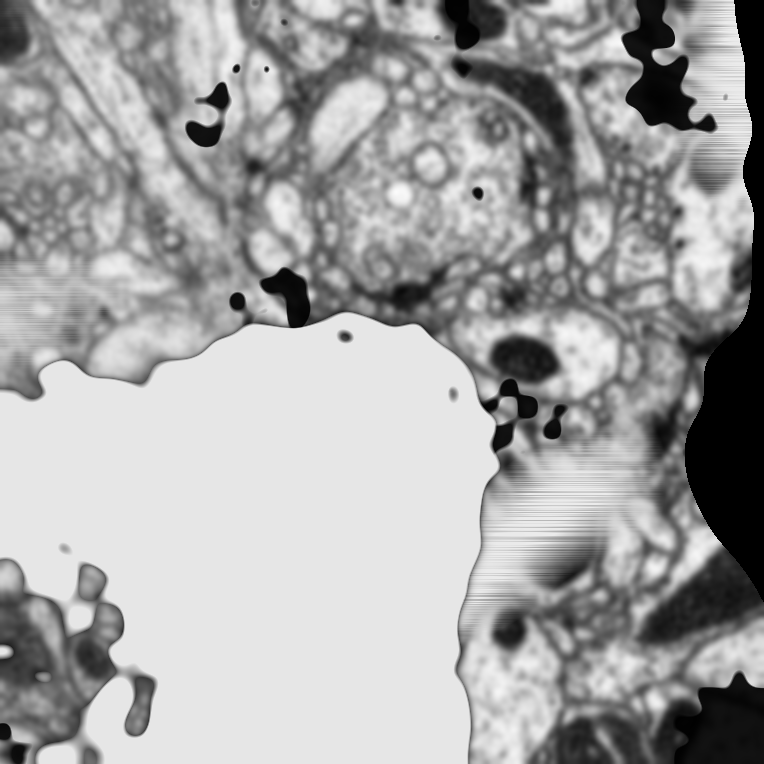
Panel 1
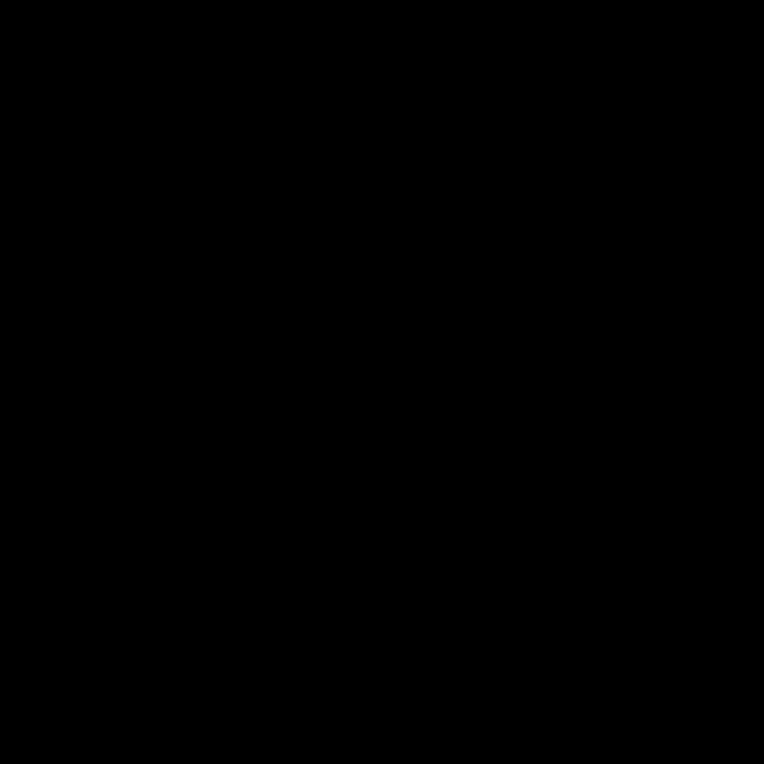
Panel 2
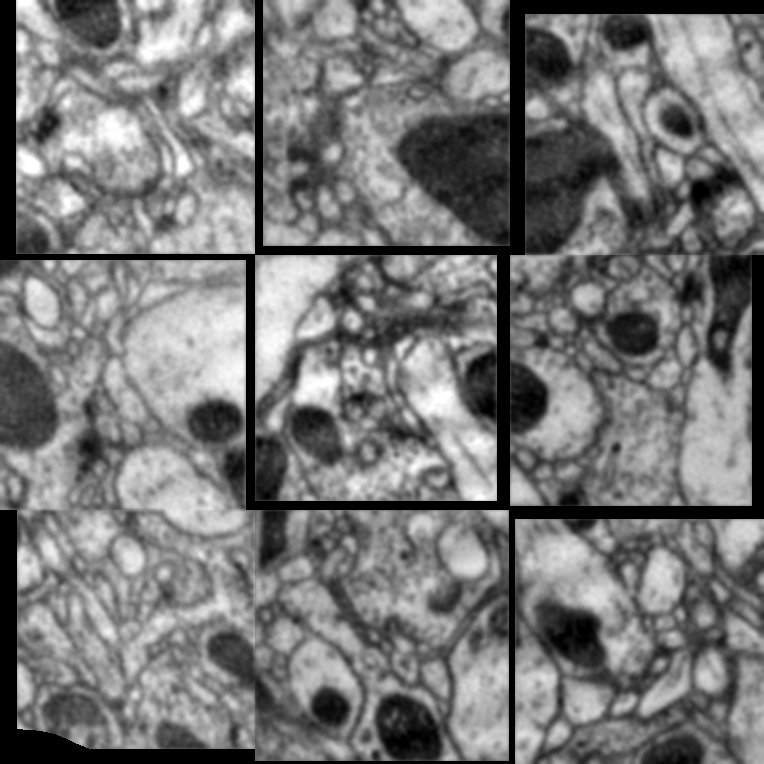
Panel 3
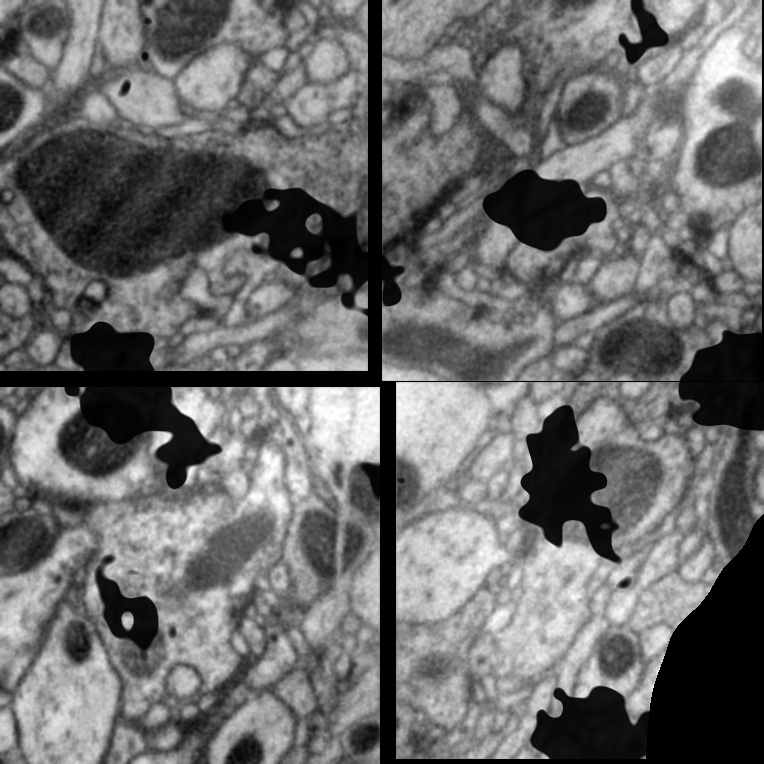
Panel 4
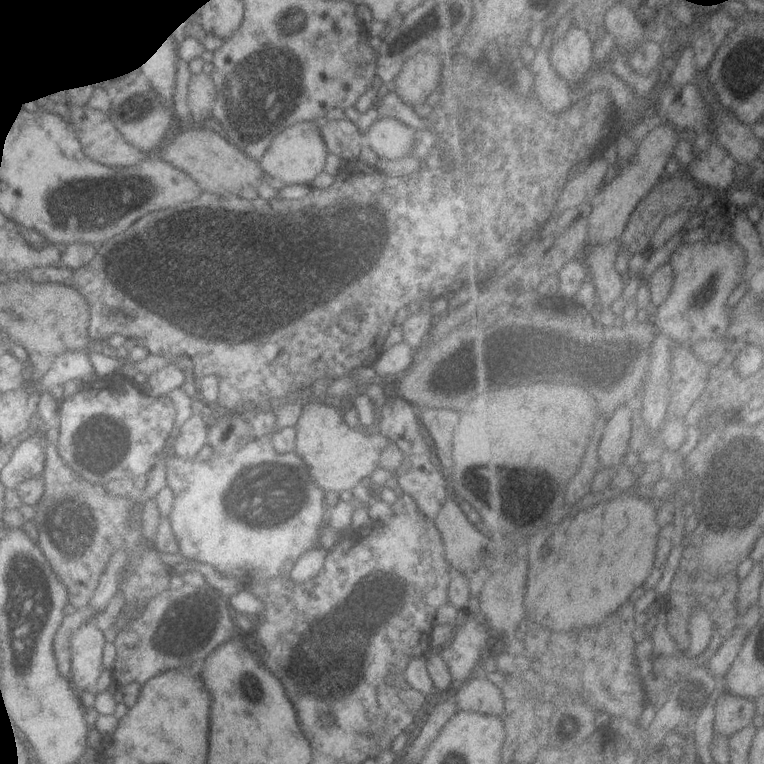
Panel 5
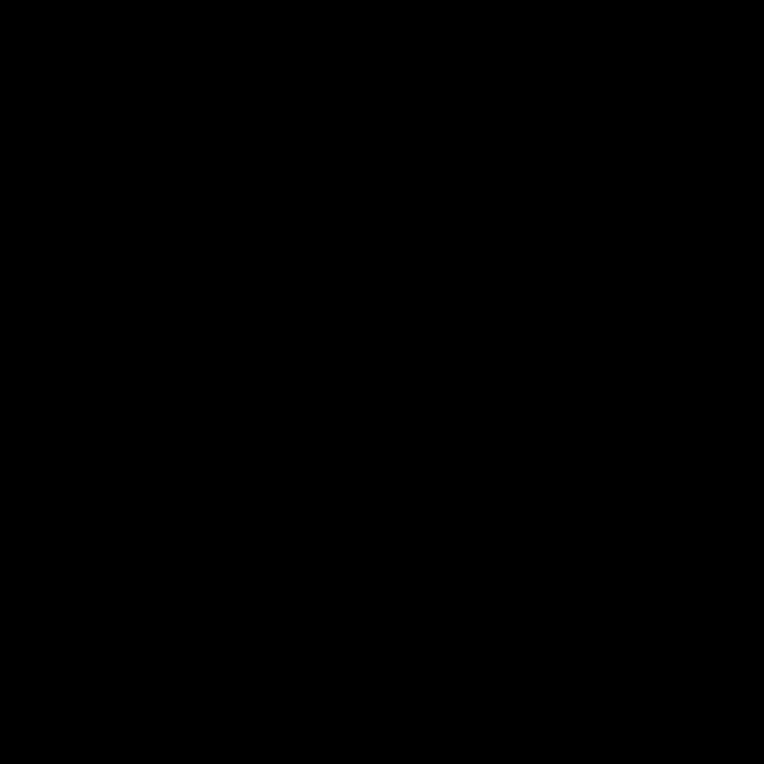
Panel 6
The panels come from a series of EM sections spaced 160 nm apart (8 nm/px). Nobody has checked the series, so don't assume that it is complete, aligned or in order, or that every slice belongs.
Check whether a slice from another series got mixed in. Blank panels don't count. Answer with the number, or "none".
none

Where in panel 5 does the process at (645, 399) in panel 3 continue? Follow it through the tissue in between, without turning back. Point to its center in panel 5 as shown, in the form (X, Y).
(79, 525)

